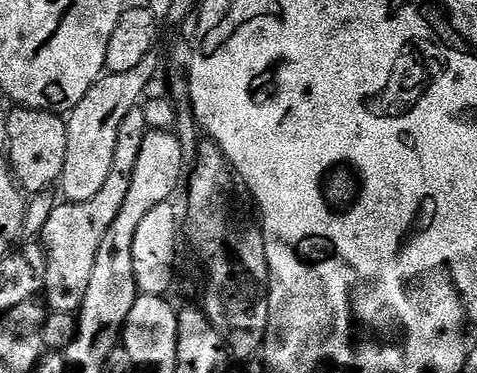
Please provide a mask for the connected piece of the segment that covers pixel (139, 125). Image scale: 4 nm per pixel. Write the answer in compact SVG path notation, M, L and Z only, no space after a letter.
M141 105L134 106L124 121L120 123L120 132L116 136L116 160L112 160L112 172L108 172L108 181L104 188L92 196L92 200L71 205L70 210L55 208L44 224L40 241L46 249L46 305L56 313L77 315L84 304L84 295L88 293L88 283L92 280L92 267L96 264L96 252L100 252L100 240L104 232L112 228L124 200L128 197L128 186L140 156L140 144L148 133Z

